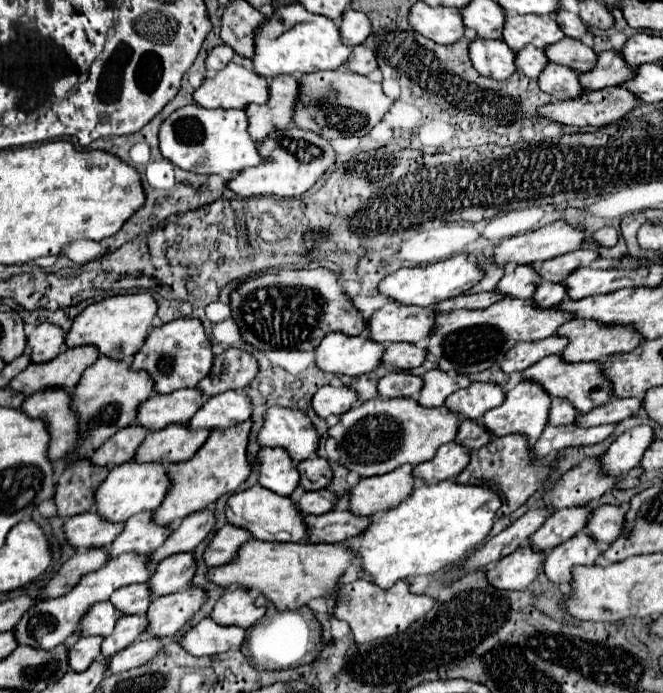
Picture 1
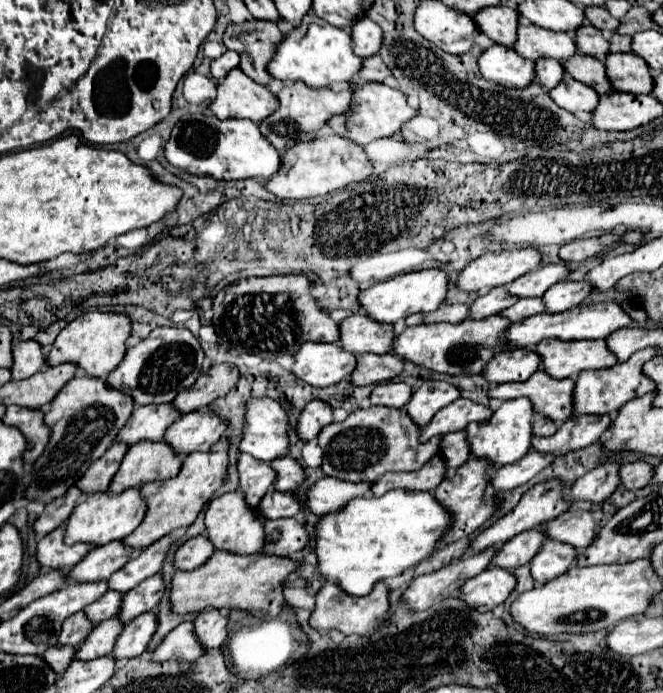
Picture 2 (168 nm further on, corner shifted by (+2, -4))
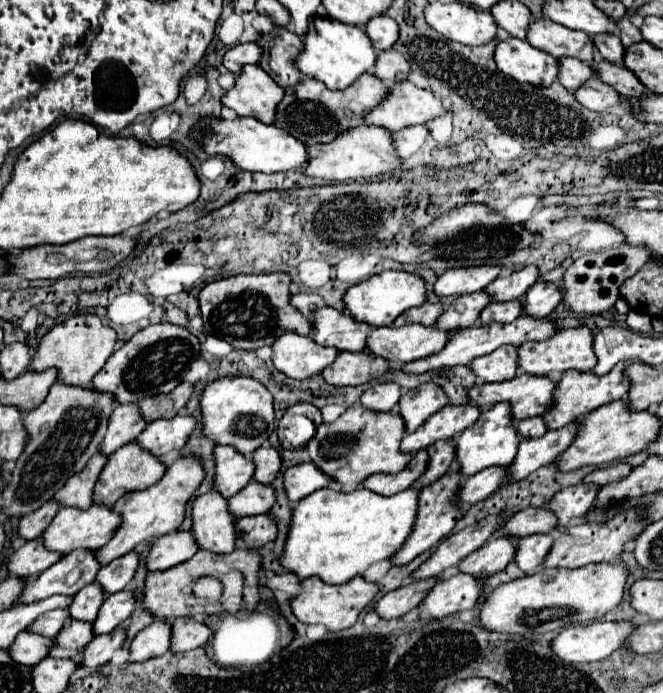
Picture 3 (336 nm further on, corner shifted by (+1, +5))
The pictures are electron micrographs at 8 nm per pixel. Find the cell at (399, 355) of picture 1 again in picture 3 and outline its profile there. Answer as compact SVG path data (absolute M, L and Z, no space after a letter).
M339 352L339 358L323 370L323 378L335 386L359 386L381 378L389 370L389 362L369 352Z

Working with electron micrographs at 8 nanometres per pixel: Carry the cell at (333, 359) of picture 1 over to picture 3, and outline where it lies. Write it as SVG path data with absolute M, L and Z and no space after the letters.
M283 334L273 346L273 364L285 376L295 380L307 380L319 376L331 362L335 362L339 350L319 346L311 336Z

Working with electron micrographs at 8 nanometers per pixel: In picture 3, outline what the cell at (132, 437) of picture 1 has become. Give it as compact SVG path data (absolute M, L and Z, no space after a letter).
M97 452L79 474L75 474L71 480L67 480L63 490L59 490L59 494L55 494L55 500L61 504L67 504L67 506L91 506L93 488L95 488L99 474L105 468L105 464L107 464L107 456Z

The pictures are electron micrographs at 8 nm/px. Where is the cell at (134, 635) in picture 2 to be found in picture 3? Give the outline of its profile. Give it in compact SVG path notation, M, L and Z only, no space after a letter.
M123 626L115 628L113 632L109 634L101 634L101 636L95 636L93 642L87 644L87 648L83 650L83 666L99 666L99 664L107 664L113 656L115 650L123 648L127 640L127 632Z

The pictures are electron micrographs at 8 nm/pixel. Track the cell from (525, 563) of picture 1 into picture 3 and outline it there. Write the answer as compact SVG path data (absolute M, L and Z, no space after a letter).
M455 574L447 580L439 580L421 604L419 618L433 620L457 614L461 610L473 610L483 594L485 580L471 574Z

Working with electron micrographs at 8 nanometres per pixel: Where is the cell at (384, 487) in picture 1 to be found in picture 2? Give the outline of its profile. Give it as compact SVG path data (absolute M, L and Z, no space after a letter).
M324 477L308 487L308 509L314 515L326 515L334 513L340 507L344 507L350 499L362 497L372 483L350 483L350 481L338 481L334 477Z

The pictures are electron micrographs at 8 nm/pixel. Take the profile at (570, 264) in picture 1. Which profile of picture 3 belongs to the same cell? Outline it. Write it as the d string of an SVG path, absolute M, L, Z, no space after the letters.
M525 266L511 274L499 276L495 282L491 282L491 286L487 286L487 292L495 300L515 300L515 298L523 298L537 280L539 280L539 268Z

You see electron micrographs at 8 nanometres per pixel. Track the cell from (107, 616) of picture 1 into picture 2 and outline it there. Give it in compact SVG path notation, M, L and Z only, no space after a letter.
M82 611L70 615L64 623L62 623L62 631L58 635L58 643L60 645L70 645L70 647L78 647L86 635L92 631L92 623L86 619L86 615Z

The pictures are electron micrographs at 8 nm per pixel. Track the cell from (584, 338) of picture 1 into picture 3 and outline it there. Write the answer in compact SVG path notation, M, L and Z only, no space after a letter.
M587 326L579 328L567 328L559 330L553 338L543 342L527 342L519 346L519 368L527 374L535 376L547 376L551 372L565 372L565 370L581 370L591 372L597 364L595 352L593 352L593 332Z

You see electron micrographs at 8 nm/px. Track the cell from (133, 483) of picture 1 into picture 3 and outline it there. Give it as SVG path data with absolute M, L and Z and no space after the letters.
M93 504L87 510L81 508L71 508L71 506L61 506L49 528L43 532L43 542L49 550L57 550L61 554L69 554L75 548L87 548L87 550L99 550L105 546L115 530L119 528L121 514L111 510L109 506L103 504Z

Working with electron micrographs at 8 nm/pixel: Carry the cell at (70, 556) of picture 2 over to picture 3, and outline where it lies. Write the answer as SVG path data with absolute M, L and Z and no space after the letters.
M41 538L29 540L25 542L11 558L9 558L9 574L13 576L23 576L23 578L35 578L39 576L43 570L47 570L51 564L55 564L57 560L61 560L63 554L47 550L43 546Z

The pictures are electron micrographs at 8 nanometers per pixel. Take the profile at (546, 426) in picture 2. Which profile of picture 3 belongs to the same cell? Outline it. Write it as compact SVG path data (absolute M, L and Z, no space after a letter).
M535 416L535 418L527 418L527 420L519 420L517 430L519 430L519 434L523 434L523 438L529 438L529 436L545 434L547 426L541 416Z

